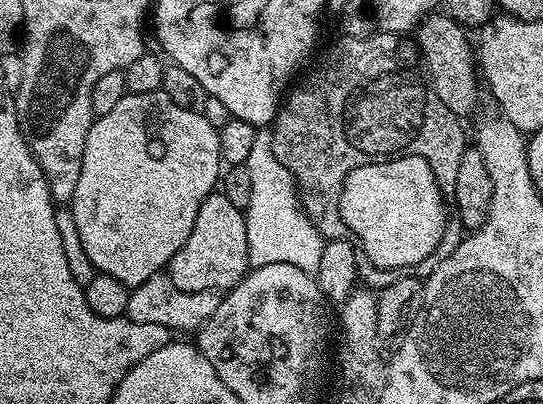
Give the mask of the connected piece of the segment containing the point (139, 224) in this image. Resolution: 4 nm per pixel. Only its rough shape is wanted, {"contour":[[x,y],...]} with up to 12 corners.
{"contour":[[163,90],[87,130],[69,204],[128,289],[189,241],[219,133]]}

